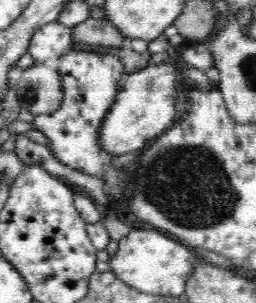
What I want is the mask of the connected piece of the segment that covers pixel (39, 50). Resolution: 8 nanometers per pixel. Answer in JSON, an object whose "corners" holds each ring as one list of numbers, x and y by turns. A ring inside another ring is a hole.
{"corners":[[59,20,45,24,34,32,27,47,32,61,43,63,62,57,72,46,72,29]]}

